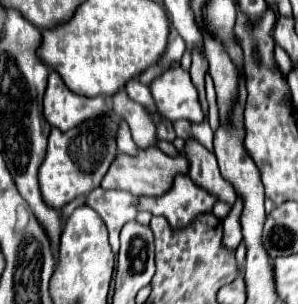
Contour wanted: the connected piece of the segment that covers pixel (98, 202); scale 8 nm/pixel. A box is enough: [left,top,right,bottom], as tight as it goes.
[86,187,138,253]

